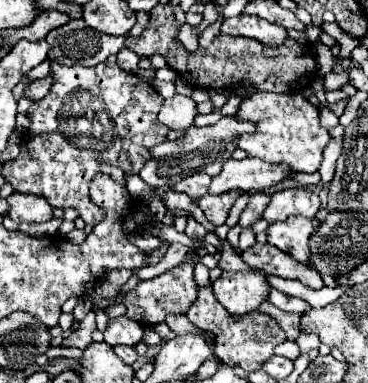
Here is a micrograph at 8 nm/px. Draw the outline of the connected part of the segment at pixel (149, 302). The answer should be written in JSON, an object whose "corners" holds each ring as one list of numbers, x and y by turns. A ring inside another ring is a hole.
{"corners":[[184,260,180,266,170,268,168,272,152,278,152,280,142,280,138,286,130,292,120,292,118,294,126,306,126,316,140,322,142,326,154,326,164,322,166,314,186,314,190,304,198,296,198,284,194,280,194,262]]}

